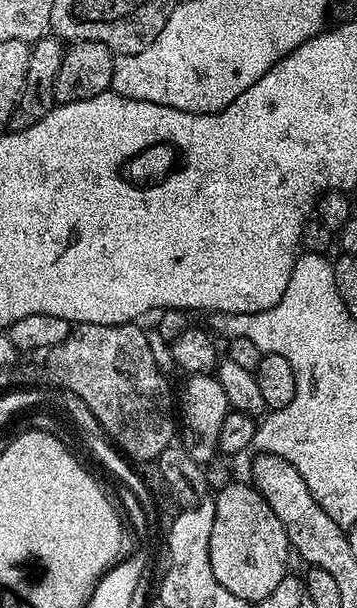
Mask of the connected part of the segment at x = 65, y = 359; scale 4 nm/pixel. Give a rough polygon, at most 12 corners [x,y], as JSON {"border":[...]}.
{"border":[[137,322],[76,325],[49,349],[130,461],[179,432],[168,378]]}

